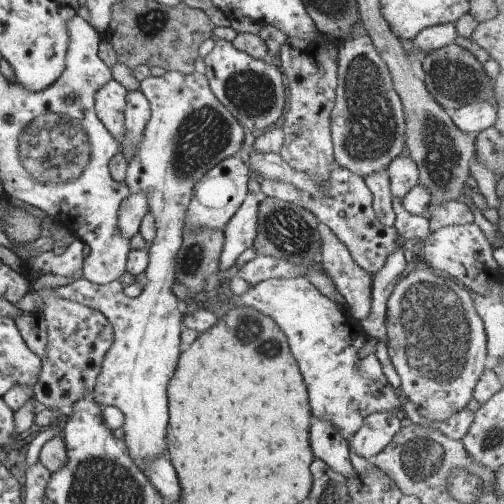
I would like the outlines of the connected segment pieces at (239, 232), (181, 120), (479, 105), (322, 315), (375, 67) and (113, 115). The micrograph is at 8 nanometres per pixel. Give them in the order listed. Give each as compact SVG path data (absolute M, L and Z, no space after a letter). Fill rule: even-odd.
M248 193L242 206L223 228L225 243L219 258L219 270L230 270L236 259L255 244L258 232L258 211L261 196Z
M166 71L163 76L153 77L150 75L141 82L141 87L139 88L144 96L149 100L149 105L151 106L151 117L148 119L147 125L144 127L144 132L141 136L141 141L134 151L134 157L128 160L127 171L125 174L124 182L128 185L129 194L138 194L144 193L147 198L147 204L149 205L149 212L153 214L155 220L155 239L151 242L146 250L149 254L149 263L147 264L146 277L148 282L143 288L141 294L136 298L131 298L124 293L123 286L119 280L112 280L105 285L97 285L88 280L81 278L76 279L73 283L69 285L64 285L58 288L53 289L53 292L57 297L74 301L84 306L90 307L91 309L100 311L108 319L108 322L113 326L114 333L114 342L112 346L108 349L108 352L104 355L104 358L101 362L100 372L98 373L97 379L94 382L94 387L91 392L91 397L103 408L103 407L116 407L122 414L122 423L121 426L124 429L124 439L126 448L128 449L129 455L132 457L134 464L138 469L144 470L149 463L155 461L158 457L166 456L166 440L167 440L167 428L169 423L169 400L167 397L167 386L170 382L172 376L174 376L180 352L180 343L181 343L181 332L183 331L182 322L184 317L183 305L180 302L179 298L176 296L173 291L173 286L178 283L176 278L176 255L180 250L182 241L183 241L183 230L185 227L185 216L190 204L190 201L194 196L194 185L211 169L214 168L217 164L220 164L220 161L226 160L228 157L232 157L239 153L241 146L244 142L244 128L241 122L214 96L214 93L210 90L210 85L208 84L208 79L206 75L194 72L191 75L185 75L179 71Z
M478 100L456 109L452 120L462 132L477 135L480 131L493 126L496 120L496 112L496 100Z
M306 276L266 279L240 296L228 290L223 292L231 306L252 307L269 316L283 330L303 374L312 416L328 420L347 441L360 430L366 416L402 412L403 396L388 383L376 355L370 354L364 360L358 358L358 350L368 340L359 321L350 316L345 305L319 292ZM353 333L356 342L352 341Z
M368 35L341 41L336 49L338 86L331 112L333 157L337 166L346 167L362 178L387 166L404 150L405 114L393 78L378 49Z
M112 78L95 94L96 116L121 144L121 148L125 136L126 93L124 86Z

